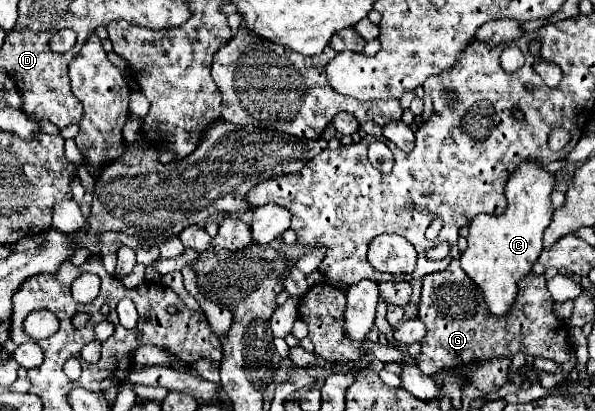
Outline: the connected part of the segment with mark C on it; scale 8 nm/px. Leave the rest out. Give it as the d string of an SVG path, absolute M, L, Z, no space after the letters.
M521 163L505 185L507 209L501 215L477 215L469 225L469 247L461 253L461 269L483 293L485 305L493 315L507 315L519 293L517 281L531 273L533 263L543 249L543 231L551 223L551 191L553 173L537 163Z

